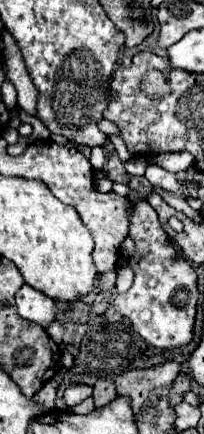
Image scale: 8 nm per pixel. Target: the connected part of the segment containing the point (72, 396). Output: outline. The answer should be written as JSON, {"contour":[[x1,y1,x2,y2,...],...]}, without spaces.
{"contour":[[78,384,78,386,66,388,66,392,64,392,64,402,66,402,68,408,74,408,76,404,80,404,82,400,86,400,86,398,90,398,90,396,92,396,92,388]]}

